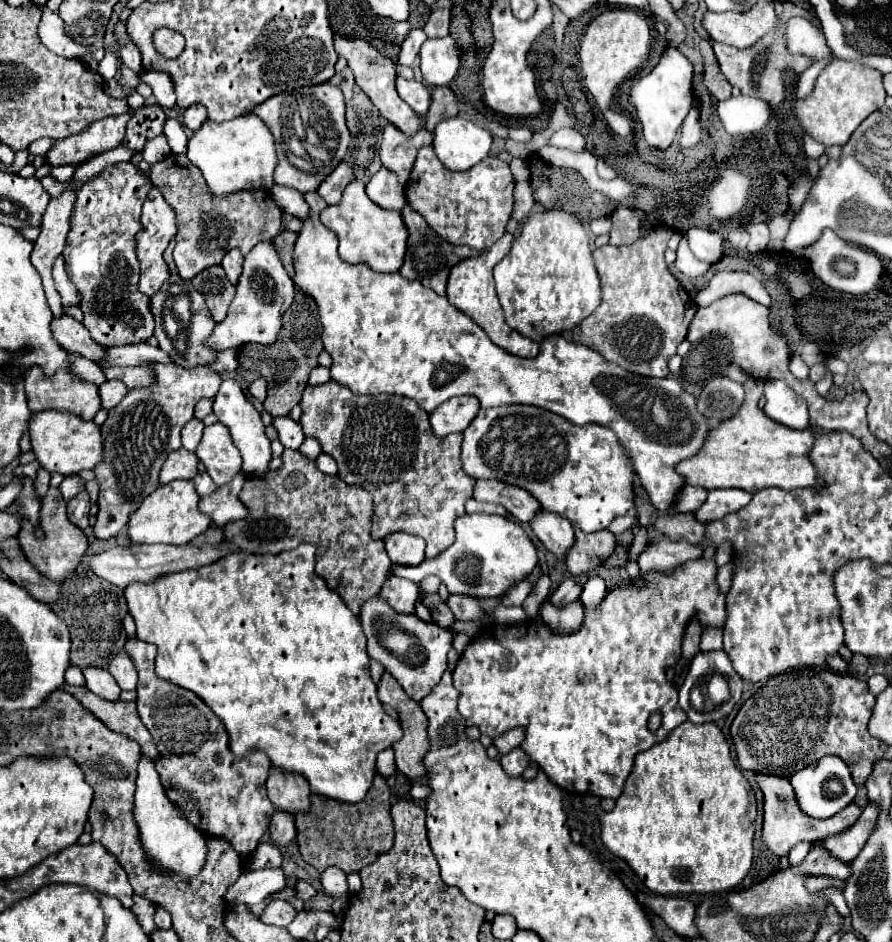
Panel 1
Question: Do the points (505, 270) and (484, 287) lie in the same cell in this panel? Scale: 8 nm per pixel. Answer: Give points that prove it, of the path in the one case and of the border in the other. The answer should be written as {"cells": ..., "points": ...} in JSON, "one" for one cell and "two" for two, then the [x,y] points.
{"cells":"two","points":[[515,238],[508,255],[494,267],[493,278],[506,323],[518,331]]}

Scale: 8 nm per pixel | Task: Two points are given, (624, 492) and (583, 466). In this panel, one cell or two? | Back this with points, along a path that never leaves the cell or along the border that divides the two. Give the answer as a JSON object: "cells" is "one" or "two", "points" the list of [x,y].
{"cells":"one","points":[[616,495],[595,479]]}

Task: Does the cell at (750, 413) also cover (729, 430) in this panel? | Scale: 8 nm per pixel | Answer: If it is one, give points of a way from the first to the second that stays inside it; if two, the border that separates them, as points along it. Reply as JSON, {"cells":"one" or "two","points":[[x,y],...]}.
{"cells":"one","points":[[743,428]]}

